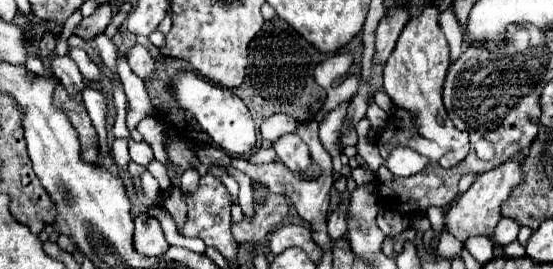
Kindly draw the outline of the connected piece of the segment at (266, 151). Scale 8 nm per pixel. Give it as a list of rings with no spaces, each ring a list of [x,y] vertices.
[[[271,146],[271,148],[261,148],[261,150],[257,150],[257,152],[253,152],[251,156],[249,156],[249,160],[253,162],[257,162],[257,164],[261,164],[261,162],[275,162],[277,160],[277,154],[275,154],[275,148]]]

